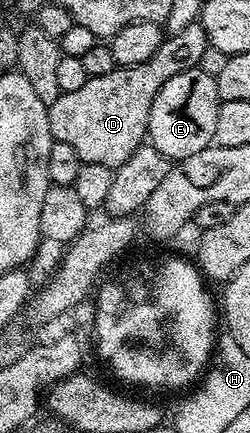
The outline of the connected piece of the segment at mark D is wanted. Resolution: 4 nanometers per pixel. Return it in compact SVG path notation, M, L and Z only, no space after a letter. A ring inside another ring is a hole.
M199 21L186 25L186 29L178 29L171 32L154 53L142 65L130 65L129 67L117 67L102 77L88 77L86 85L74 89L74 93L60 92L58 101L48 104L48 124L50 133L55 142L62 145L71 145L74 153L78 153L81 164L94 162L113 169L120 167L122 161L130 158L130 153L138 149L148 134L148 122L150 121L150 105L154 105L154 97L158 97L158 89L170 81L170 77L178 77L178 73L189 71L200 66L202 53L210 46L206 29Z

